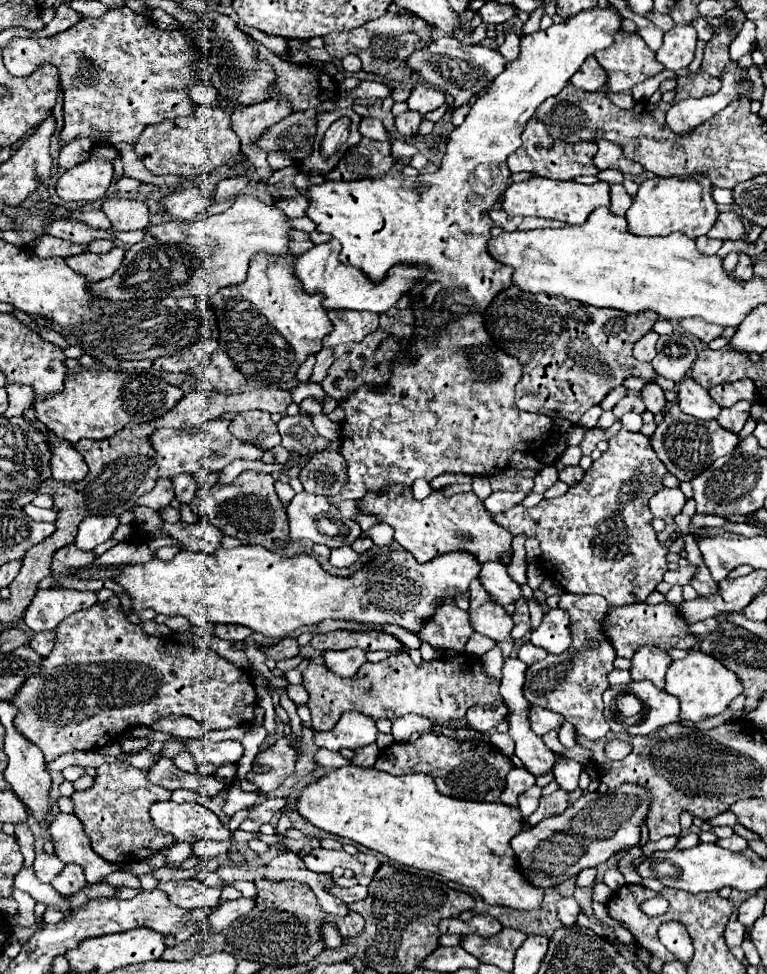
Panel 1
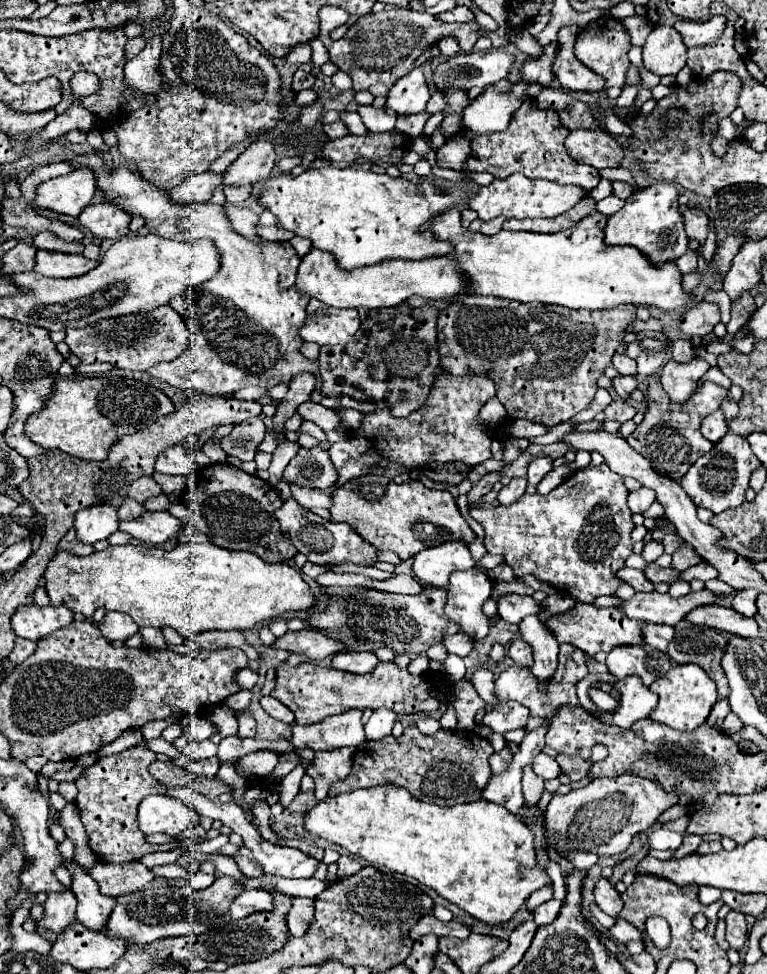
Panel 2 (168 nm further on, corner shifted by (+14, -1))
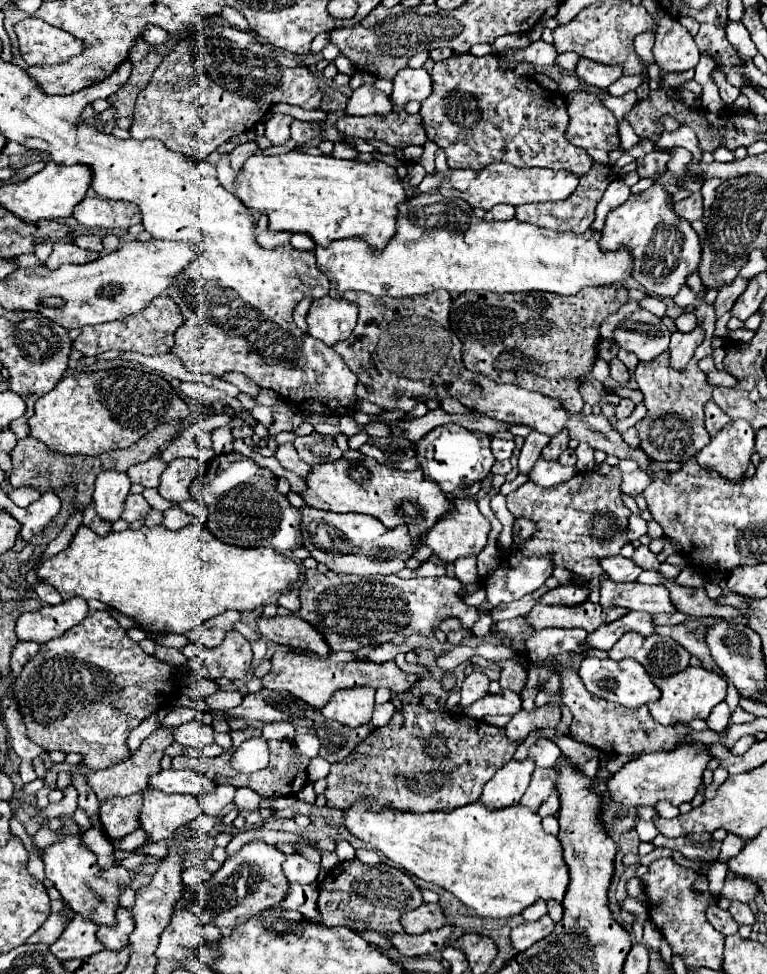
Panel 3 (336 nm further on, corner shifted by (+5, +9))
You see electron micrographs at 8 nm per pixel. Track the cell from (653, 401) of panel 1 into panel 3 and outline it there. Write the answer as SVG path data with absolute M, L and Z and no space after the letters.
M617 358L611 360L611 378L619 384L619 386L625 386L629 384L629 378L631 378L631 372L627 370L627 366L623 362L619 362Z

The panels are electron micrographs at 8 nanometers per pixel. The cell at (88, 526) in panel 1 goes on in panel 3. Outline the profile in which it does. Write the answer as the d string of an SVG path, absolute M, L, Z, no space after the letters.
M103 472L93 490L93 504L101 520L113 524L123 514L123 504L129 494L129 478L121 472Z

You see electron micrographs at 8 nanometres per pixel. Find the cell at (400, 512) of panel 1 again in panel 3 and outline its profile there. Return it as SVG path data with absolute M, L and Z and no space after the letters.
M369 456L361 460L341 458L331 464L313 466L311 476L307 478L307 486L307 492L301 494L305 504L329 512L369 514L381 520L387 528L405 524L411 538L425 538L427 532L441 520L441 516L455 508L447 494L439 492L439 486L423 476L421 468L413 472L401 472L379 464Z

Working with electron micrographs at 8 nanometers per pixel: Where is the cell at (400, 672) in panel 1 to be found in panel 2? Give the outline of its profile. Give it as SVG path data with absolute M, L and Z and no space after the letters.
M286 662L276 666L276 686L270 696L280 700L288 706L298 724L314 724L326 716L340 714L352 708L388 708L396 714L414 714L414 712L432 712L440 706L436 698L430 698L428 688L430 680L434 682L432 674L412 676L408 670L402 668L398 674L398 666L394 662L380 662L374 672L370 674L308 674L308 662L300 666L290 666Z

